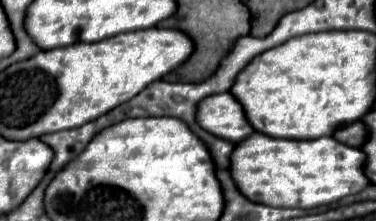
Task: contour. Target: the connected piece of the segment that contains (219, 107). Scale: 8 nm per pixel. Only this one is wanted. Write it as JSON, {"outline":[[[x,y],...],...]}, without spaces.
{"outline":[[[230,92],[204,98],[198,108],[198,124],[218,138],[234,144],[256,132],[248,122],[242,104]]]}

